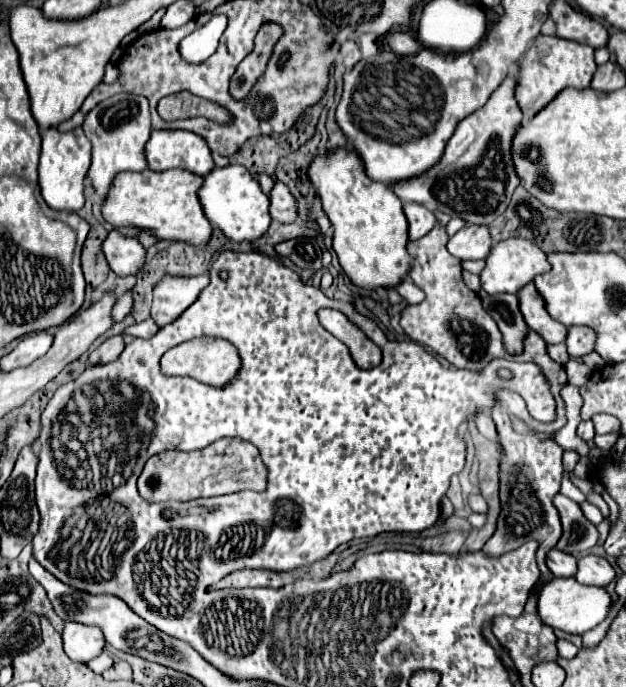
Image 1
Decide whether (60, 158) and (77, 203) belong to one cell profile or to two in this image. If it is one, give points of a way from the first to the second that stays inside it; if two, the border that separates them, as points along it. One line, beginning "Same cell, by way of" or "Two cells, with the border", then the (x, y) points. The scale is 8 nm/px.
Same cell, by way of (54, 179)

